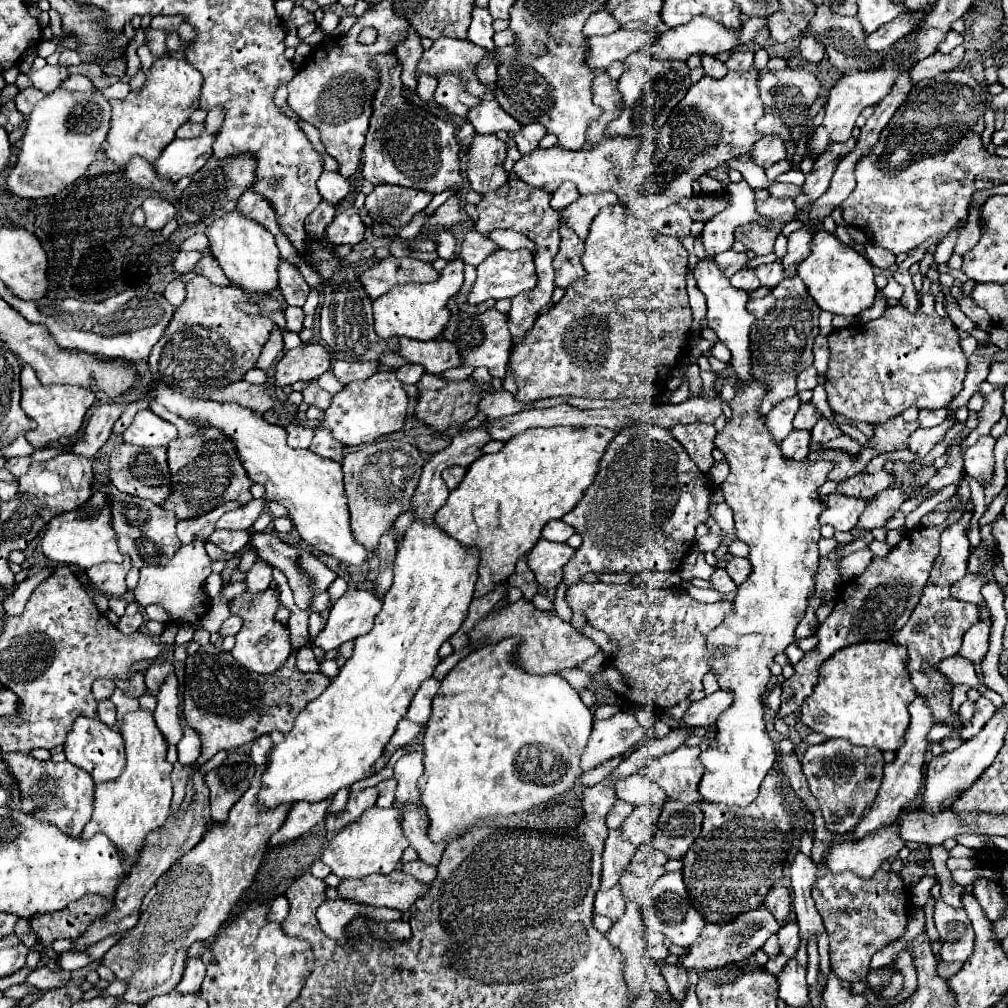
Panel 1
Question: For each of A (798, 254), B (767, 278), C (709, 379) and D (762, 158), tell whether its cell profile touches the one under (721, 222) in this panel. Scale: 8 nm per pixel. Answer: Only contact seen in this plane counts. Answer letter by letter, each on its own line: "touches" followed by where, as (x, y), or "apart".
A: apart
B: apart
C: apart
D: apart

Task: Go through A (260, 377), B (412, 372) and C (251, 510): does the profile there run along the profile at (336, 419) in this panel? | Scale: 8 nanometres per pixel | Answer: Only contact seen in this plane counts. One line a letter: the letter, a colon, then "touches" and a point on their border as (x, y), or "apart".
A: apart
B: touches (397, 377)
C: apart

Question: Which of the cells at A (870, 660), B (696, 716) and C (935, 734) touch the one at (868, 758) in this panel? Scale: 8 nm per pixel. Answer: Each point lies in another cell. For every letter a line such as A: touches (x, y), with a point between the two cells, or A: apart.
A: touches (857, 745)
B: apart
C: apart

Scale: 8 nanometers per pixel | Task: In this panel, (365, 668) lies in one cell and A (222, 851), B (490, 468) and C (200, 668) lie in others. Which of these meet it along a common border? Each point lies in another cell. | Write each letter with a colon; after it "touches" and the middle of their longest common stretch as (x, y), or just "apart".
A: touches (258, 791)
B: touches (465, 547)
C: touches (307, 704)

